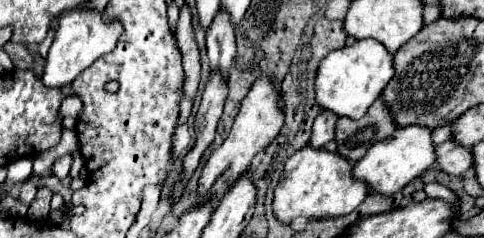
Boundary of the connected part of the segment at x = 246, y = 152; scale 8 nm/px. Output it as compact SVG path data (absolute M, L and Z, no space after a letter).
M259 77L255 81L255 85L251 87L249 95L243 99L239 115L235 117L235 123L231 127L229 137L225 139L225 143L215 149L211 153L211 157L207 159L201 179L199 179L199 201L197 203L205 203L209 201L213 205L213 209L219 205L221 197L227 193L227 189L231 189L235 185L235 181L249 171L253 157L267 149L271 145L271 141L279 135L279 129L283 125L283 109L281 109L281 93L275 93L275 87L271 85L271 77Z

